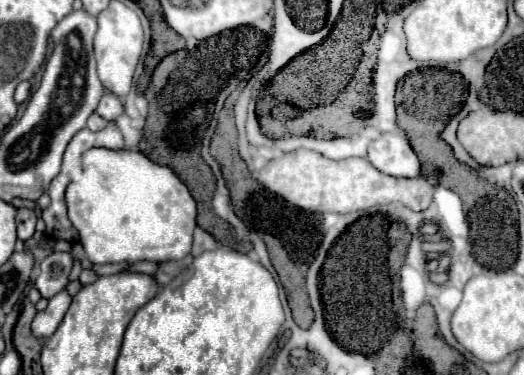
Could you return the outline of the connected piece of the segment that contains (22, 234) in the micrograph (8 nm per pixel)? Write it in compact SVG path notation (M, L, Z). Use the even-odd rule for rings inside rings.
M18 209L16 223L18 223L18 239L24 243L32 239L36 227L36 213L32 209Z

